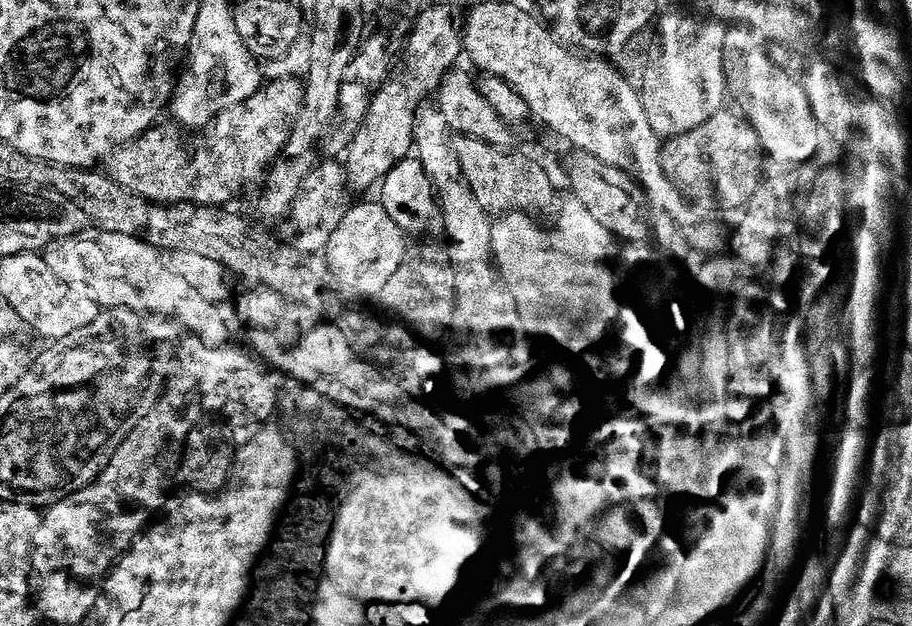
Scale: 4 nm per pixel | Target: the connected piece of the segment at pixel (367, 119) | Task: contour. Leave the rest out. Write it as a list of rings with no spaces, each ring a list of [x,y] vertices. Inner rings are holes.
[[[440,4],[434,5],[433,8],[428,8],[428,6],[424,6],[424,7],[421,7],[418,15],[413,20],[416,20],[416,21],[413,22],[412,28],[410,24],[410,27],[407,29],[407,32],[406,32],[406,39],[403,41],[403,44],[402,44],[402,47],[404,47],[404,68],[397,67],[395,71],[393,71],[391,75],[389,75],[388,79],[385,80],[384,83],[381,84],[379,88],[375,89],[375,91],[371,93],[371,100],[369,102],[369,108],[366,110],[365,117],[362,118],[361,125],[358,126],[358,130],[354,134],[353,140],[350,141],[347,151],[344,152],[342,156],[342,163],[344,166],[344,176],[347,180],[347,187],[351,189],[353,193],[354,191],[360,192],[363,190],[363,188],[370,187],[372,183],[373,185],[375,185],[377,181],[381,179],[381,177],[386,175],[386,173],[390,170],[392,166],[398,163],[400,159],[407,157],[409,153],[413,151],[414,141],[412,139],[412,135],[414,134],[414,126],[416,125],[417,108],[421,107],[421,105],[423,105],[425,101],[427,101],[427,100],[424,100],[427,98],[427,96],[429,99],[429,97],[431,97],[433,93],[435,93],[436,88],[440,84],[440,79],[444,76],[444,73],[447,72],[449,68],[453,67],[453,65],[455,65],[457,61],[459,61],[456,59],[458,58],[461,59],[462,32],[461,32],[461,29],[458,27],[458,20],[456,24],[455,14],[452,13],[450,9],[443,8],[443,6]]]

